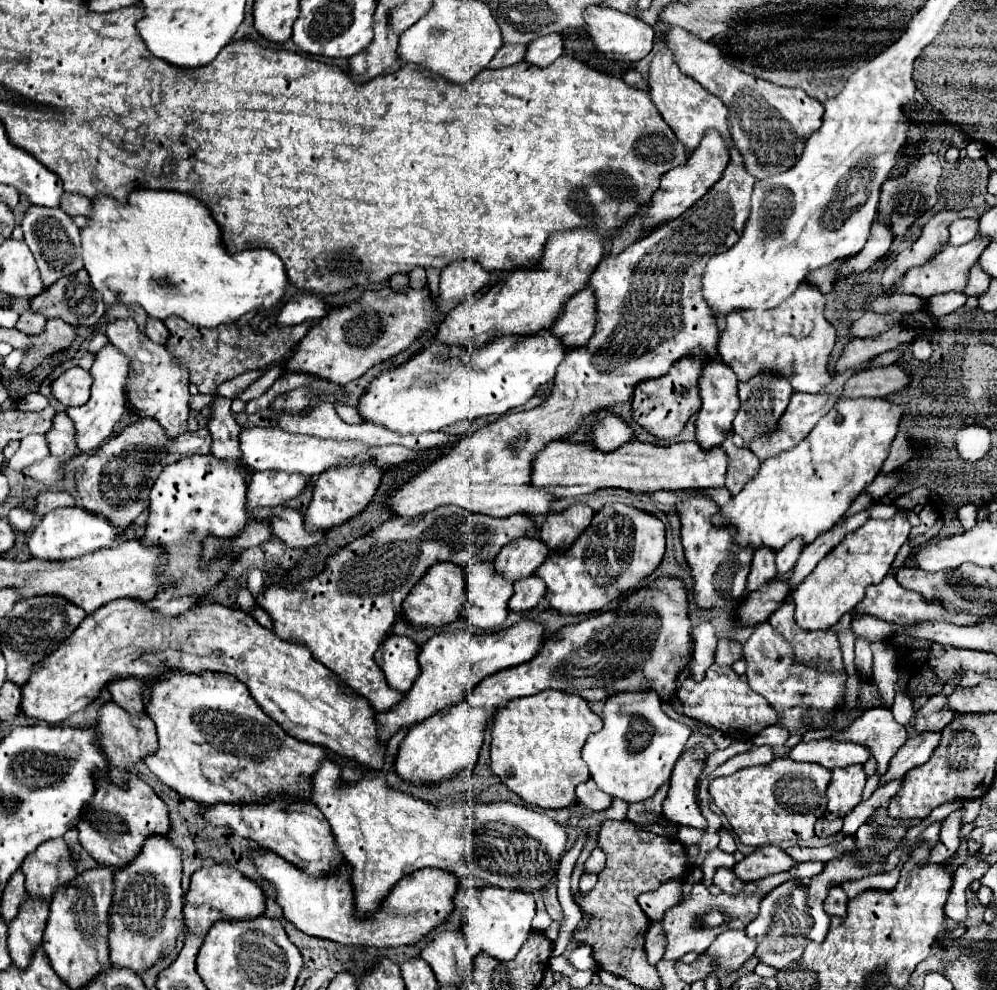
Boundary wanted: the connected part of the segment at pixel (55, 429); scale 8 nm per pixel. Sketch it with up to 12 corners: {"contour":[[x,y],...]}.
{"contour":[[64,410],[54,414],[46,432],[50,454],[70,460],[76,454],[76,430]]}

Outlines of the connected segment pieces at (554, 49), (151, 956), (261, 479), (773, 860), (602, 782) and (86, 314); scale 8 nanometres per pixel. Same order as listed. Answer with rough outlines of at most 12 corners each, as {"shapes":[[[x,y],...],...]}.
{"shapes":[[[560,34],[526,46],[524,62],[548,66],[564,52]],[[180,850],[114,872],[110,962],[144,974],[184,932]],[[278,470],[254,472],[246,498],[278,506],[300,496],[312,478]],[[760,846],[734,866],[742,882],[786,872],[798,862],[778,846]],[[656,692],[604,702],[582,760],[612,798],[670,782],[690,728]],[[86,270],[60,278],[32,308],[72,326],[104,316]]]}

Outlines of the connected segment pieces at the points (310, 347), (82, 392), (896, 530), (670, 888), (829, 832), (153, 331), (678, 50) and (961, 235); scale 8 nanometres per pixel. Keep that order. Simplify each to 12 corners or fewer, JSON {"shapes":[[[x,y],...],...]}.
{"shapes":[[[426,288],[364,292],[290,370],[344,386],[432,324]],[[72,366],[52,382],[66,408],[88,402],[90,372]],[[904,514],[868,520],[794,590],[802,630],[828,630],[888,574]],[[670,880],[638,898],[652,924],[676,906],[682,882]],[[842,818],[818,820],[814,834],[828,838],[842,830]],[[148,318],[146,336],[166,344],[168,330],[156,318]],[[674,26],[680,70],[726,104],[746,170],[798,162],[824,106]],[[954,220],[948,246],[960,246],[974,238],[978,220]]]}

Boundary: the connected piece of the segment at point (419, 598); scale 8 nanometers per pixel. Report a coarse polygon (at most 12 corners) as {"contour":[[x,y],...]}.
{"contour":[[438,562],[402,602],[410,624],[446,626],[466,604],[462,566]]}

